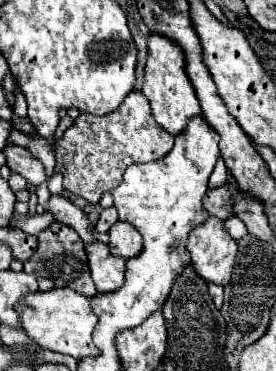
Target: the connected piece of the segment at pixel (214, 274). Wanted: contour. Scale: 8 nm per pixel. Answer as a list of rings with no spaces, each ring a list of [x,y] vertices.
[[[208,217],[206,223],[196,225],[188,239],[194,269],[202,279],[226,287],[234,269],[238,243],[224,231],[224,221]]]

